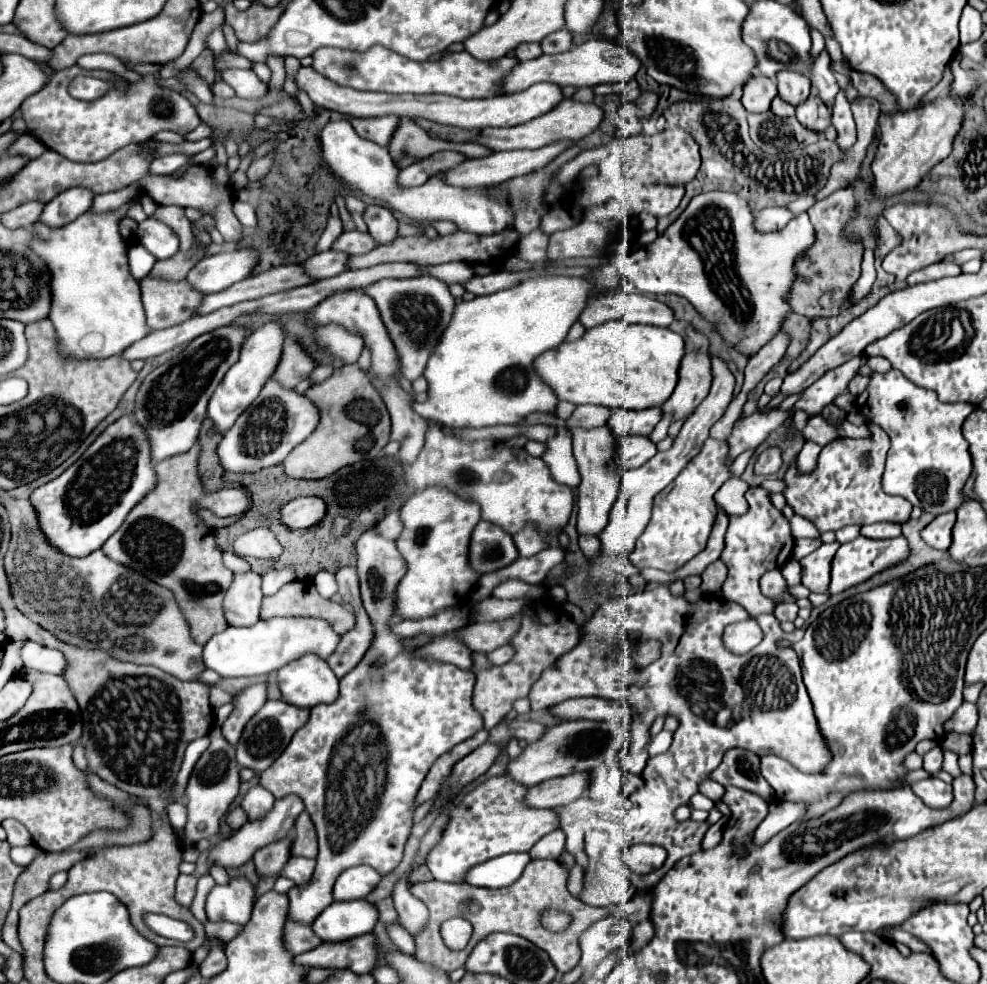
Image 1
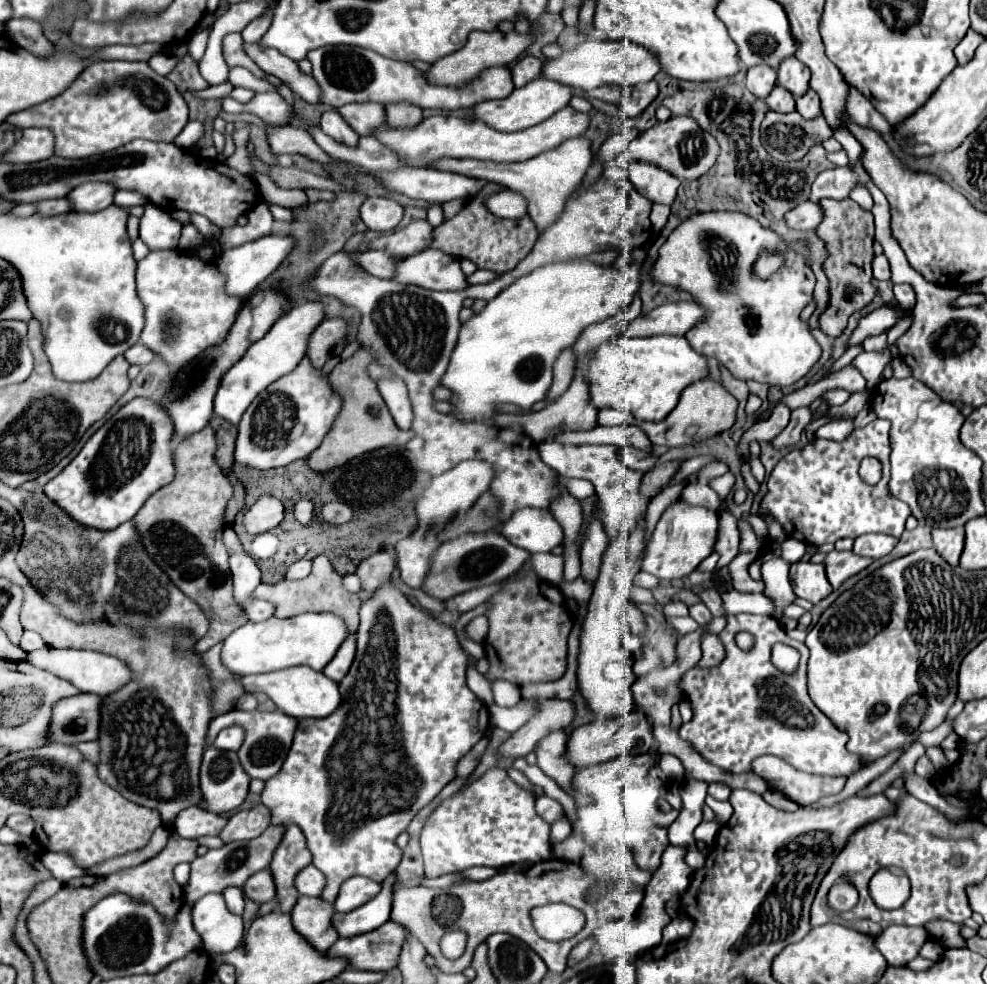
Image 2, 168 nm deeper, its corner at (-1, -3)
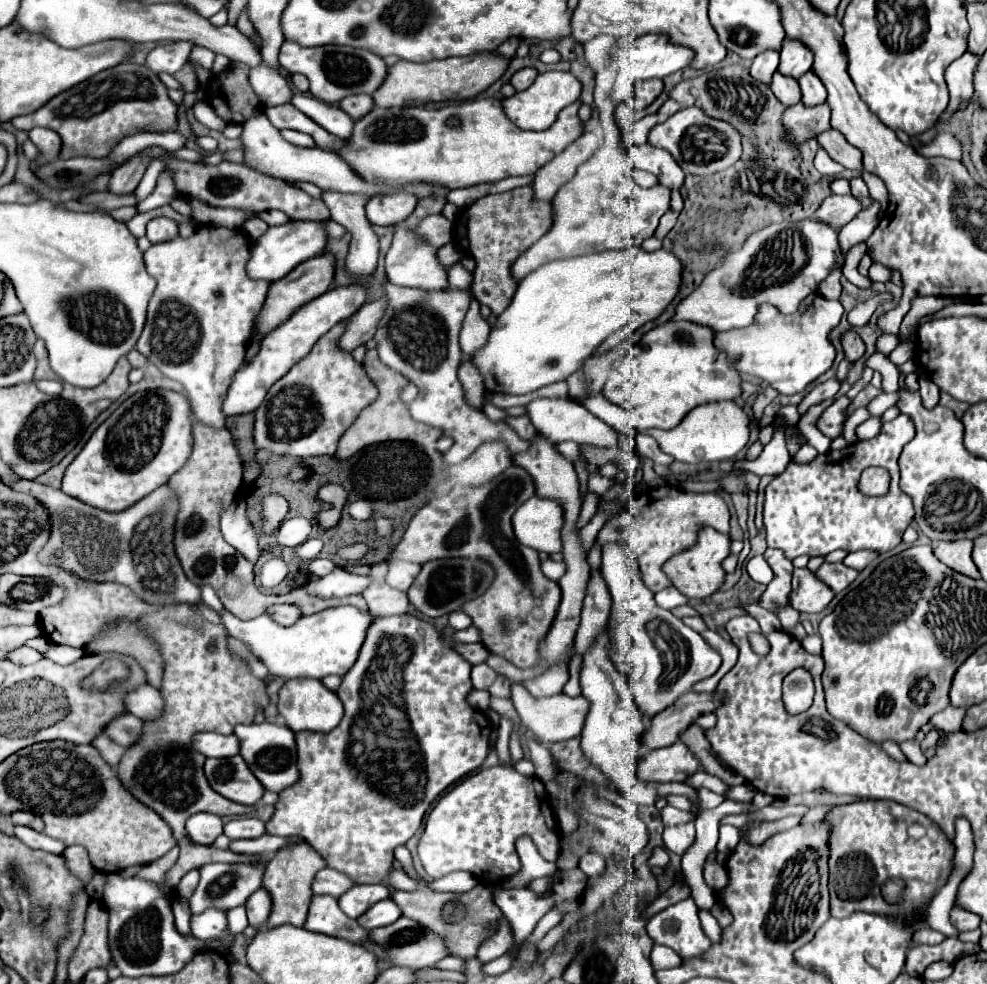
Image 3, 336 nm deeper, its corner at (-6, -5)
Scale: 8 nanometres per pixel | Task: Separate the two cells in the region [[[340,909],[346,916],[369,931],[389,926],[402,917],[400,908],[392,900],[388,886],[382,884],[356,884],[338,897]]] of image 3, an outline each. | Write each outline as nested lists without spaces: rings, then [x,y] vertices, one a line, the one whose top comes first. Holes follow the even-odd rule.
[[[356,884],[338,897],[340,909],[346,916],[356,919],[372,905],[391,897],[388,886],[382,884]]]
[[[391,897],[380,900],[372,905],[364,914],[356,918],[356,923],[369,931],[373,928],[389,926],[402,917],[400,908],[395,904]]]

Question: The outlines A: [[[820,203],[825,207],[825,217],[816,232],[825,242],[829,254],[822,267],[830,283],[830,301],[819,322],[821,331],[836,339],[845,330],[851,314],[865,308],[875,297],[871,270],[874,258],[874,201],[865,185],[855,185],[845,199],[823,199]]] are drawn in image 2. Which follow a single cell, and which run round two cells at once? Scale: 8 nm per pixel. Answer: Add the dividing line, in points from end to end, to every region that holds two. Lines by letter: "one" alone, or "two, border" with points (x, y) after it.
A: two, border (848, 197), (850, 196), (864, 208), (872, 211)

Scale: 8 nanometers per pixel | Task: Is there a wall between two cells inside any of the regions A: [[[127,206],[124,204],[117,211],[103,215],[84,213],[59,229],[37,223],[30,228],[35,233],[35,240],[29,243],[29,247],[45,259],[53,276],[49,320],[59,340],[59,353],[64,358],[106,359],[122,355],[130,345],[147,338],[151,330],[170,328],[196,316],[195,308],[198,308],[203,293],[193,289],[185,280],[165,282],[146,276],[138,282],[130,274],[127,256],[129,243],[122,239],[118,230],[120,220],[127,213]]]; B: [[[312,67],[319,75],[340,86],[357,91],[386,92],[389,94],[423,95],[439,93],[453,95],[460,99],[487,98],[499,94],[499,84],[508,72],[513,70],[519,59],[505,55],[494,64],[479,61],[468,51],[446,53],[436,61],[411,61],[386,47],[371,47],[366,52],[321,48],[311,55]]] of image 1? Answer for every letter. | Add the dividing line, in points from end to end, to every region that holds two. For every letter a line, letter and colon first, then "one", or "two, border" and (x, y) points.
A: two, border (140, 282), (141, 303), (146, 323), (151, 329)
B: one

